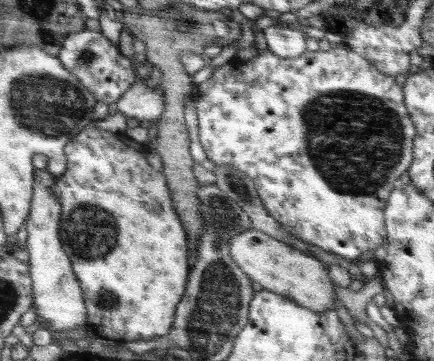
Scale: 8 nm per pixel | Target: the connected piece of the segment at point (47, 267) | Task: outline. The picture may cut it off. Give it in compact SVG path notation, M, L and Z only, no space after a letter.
M46 169L35 171L33 203L30 218L27 219L28 231L25 247L29 253L30 271L33 276L34 304L37 316L47 321L54 331L72 330L87 324L85 293L81 281L73 271L71 260L65 253L61 238L62 203L51 187L57 176Z

